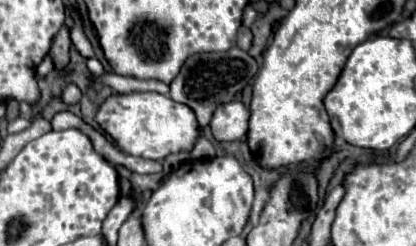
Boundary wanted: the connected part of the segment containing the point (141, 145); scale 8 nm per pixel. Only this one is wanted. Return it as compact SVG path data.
M113 93L99 105L95 121L107 135L113 137L123 153L143 159L161 161L171 153L189 151L197 139L197 119L193 117L193 111L161 93Z

